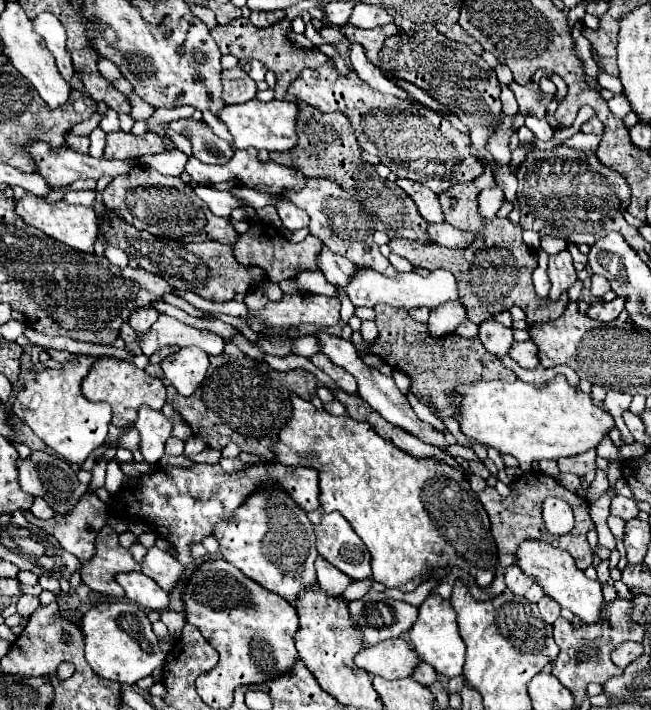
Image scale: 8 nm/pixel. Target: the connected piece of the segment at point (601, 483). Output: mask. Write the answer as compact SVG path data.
M597 471L597 477L595 477L595 481L593 481L593 483L589 485L589 489L587 489L589 501L597 501L599 497L603 497L603 495L607 493L607 489L609 489L609 481L605 479L605 473Z

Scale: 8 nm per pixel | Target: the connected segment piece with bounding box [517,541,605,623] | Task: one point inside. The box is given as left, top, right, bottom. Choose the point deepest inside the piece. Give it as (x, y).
(555, 570)

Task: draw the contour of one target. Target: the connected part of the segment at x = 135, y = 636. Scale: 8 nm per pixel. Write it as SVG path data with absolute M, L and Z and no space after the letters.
M101 603L85 613L81 629L85 635L85 659L103 679L135 685L139 679L153 675L155 669L163 669L165 665L165 653L151 629L151 621L145 609L135 603Z

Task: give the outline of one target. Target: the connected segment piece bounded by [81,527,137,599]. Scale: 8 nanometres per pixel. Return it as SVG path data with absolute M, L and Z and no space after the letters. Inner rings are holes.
M103 527L97 535L97 553L91 561L83 563L81 579L83 583L103 595L111 597L125 597L123 587L115 581L115 575L129 573L137 569L137 563L129 549L119 545L119 533L111 527Z

